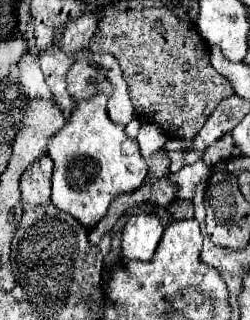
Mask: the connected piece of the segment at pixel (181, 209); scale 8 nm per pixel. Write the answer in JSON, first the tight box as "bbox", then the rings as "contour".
{"bbox":[168,199,194,219],"contour":[[[176,199],[170,207],[168,207],[172,219],[192,219],[194,217],[194,207],[192,201],[180,201]]]}

